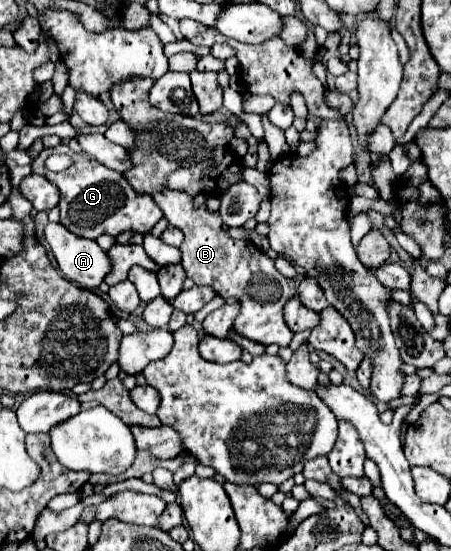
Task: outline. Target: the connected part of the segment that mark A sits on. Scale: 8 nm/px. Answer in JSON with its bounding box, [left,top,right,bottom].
[44,224,110,290]

